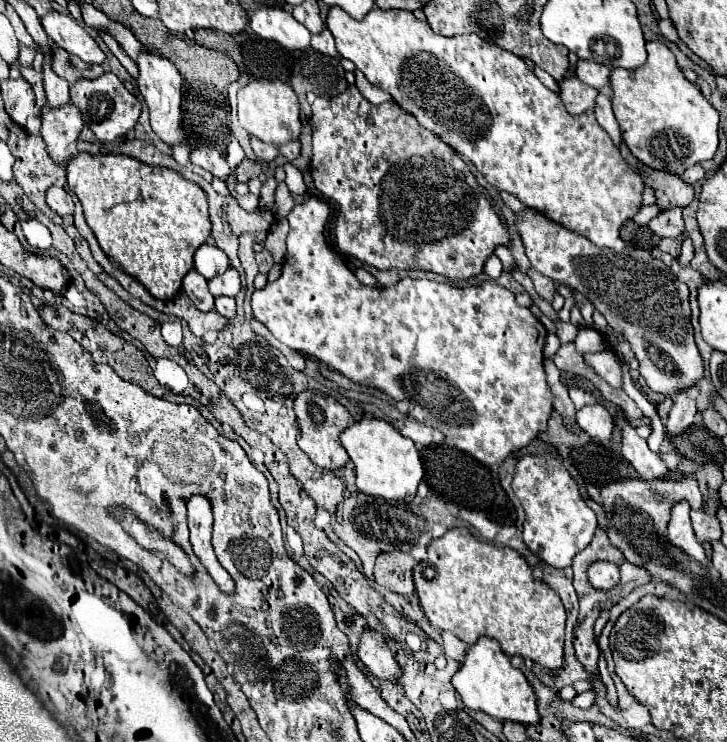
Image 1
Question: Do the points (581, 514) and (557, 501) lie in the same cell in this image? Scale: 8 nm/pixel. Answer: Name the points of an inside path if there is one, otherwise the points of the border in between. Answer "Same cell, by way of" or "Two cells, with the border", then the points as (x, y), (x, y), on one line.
Same cell, by way of (569, 509)

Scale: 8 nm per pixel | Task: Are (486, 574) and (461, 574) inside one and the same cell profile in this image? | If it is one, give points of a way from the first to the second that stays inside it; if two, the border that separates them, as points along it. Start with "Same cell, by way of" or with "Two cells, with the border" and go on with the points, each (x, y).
Same cell, by way of (474, 576)

